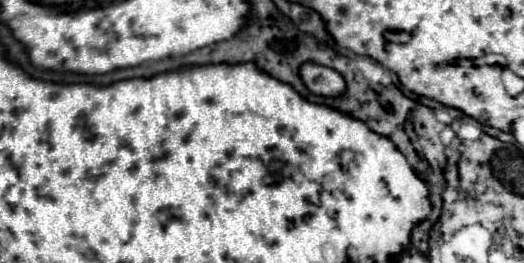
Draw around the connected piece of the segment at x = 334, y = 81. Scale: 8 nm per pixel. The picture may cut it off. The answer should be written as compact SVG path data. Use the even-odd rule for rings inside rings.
M305 63L301 67L301 79L313 95L339 97L341 93L345 93L345 79L341 77L341 73L323 65Z

